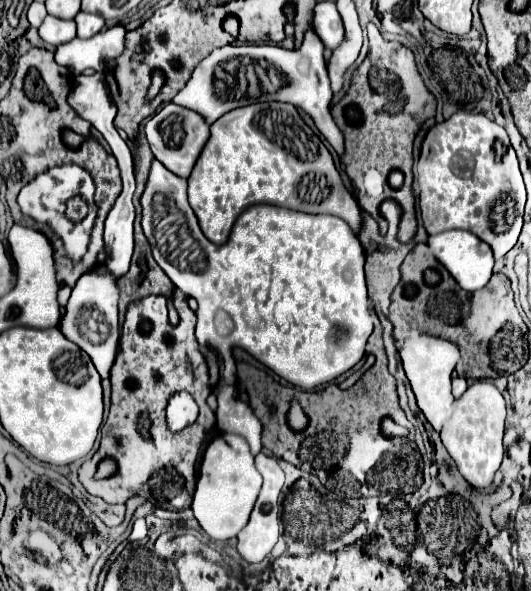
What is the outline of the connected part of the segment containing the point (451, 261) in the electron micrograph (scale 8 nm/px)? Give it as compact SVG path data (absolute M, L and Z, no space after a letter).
M447 230L443 234L435 234L429 236L429 248L435 254L435 258L449 270L449 274L457 280L457 284L467 290L467 292L475 292L481 290L489 278L491 278L491 270L493 270L493 252L491 248L475 238L471 232L467 230Z

